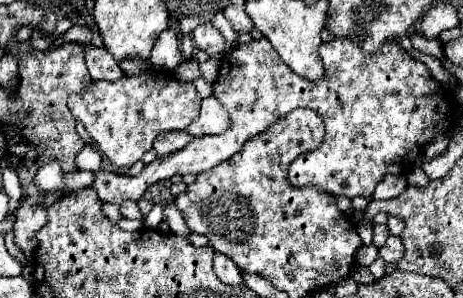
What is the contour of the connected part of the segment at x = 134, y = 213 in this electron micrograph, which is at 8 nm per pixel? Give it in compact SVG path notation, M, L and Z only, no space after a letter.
M134 200L122 202L122 204L120 204L120 214L122 214L124 218L138 218L138 220L142 220L142 214L140 214L138 204L136 204Z

